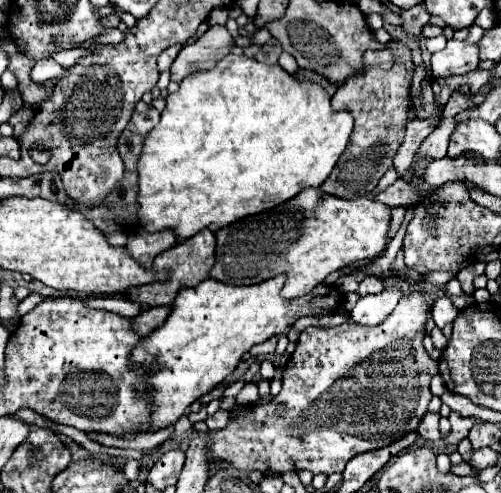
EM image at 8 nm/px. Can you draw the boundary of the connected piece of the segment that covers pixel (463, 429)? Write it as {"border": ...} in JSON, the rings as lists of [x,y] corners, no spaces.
{"border":[[[452,411],[452,413],[450,413],[452,431],[450,431],[448,437],[444,437],[444,443],[450,445],[450,443],[462,441],[462,439],[470,433],[470,429],[476,425],[476,421],[480,421],[480,419],[474,419],[474,417],[462,417],[462,415],[458,415],[458,413]]]}

